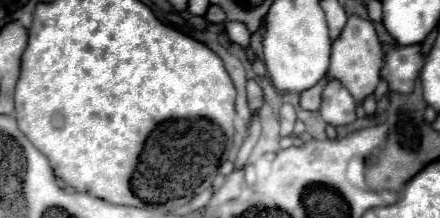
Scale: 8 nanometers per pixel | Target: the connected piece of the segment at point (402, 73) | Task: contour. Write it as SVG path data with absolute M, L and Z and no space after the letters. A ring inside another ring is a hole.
M418 44L406 48L394 48L394 50L384 46L382 76L388 80L390 90L410 92L422 64L424 64L424 56L420 54Z

